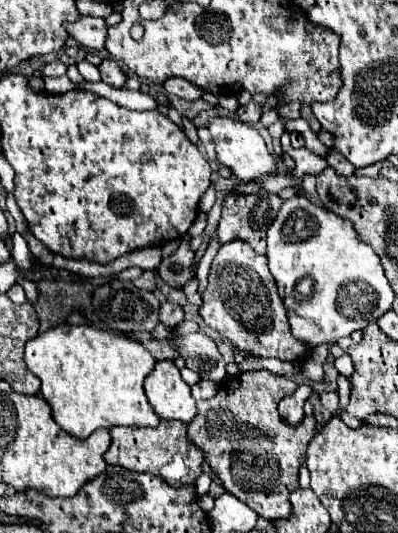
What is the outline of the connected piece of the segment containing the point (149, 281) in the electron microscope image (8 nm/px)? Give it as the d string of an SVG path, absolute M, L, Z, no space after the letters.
M144 272L140 278L134 280L134 286L146 292L154 292L156 290L156 272Z

